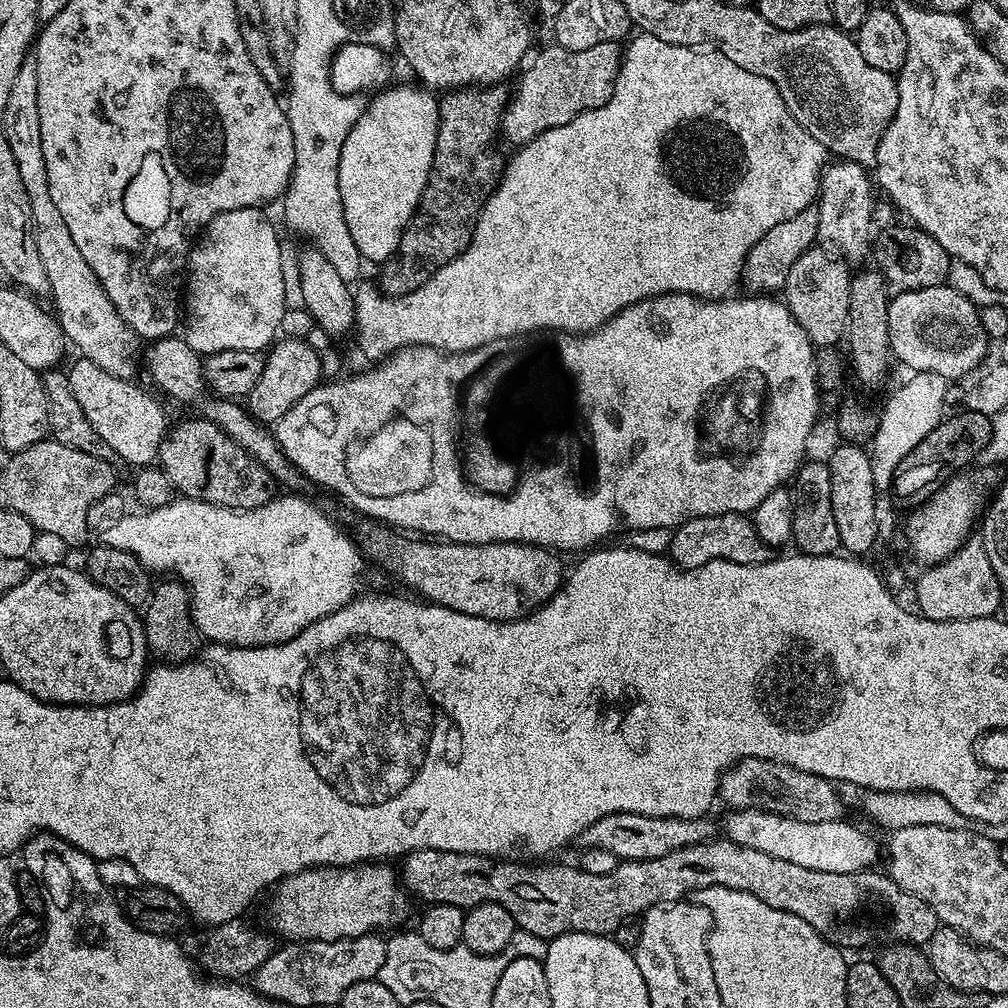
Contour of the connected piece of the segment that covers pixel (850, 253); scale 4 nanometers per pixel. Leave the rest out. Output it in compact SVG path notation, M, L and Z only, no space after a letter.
M840 160L839 162L832 162L825 167L821 177L820 186L818 189L818 207L816 208L816 213L818 214L818 237L829 249L835 250L849 265L855 266L855 264L863 265L865 261L869 259L870 249L874 243L874 231L872 232L872 188L874 192L874 184L870 179L869 169L862 167L860 164L855 164L849 160Z

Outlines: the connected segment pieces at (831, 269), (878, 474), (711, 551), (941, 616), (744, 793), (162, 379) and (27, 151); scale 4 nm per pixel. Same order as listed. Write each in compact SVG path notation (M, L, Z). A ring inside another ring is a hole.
M820 246L809 248L802 258L798 258L798 262L794 262L794 266L790 266L790 274L786 274L782 289L782 299L798 326L808 335L808 341L817 349L831 348L841 343L848 327L851 285L849 265L839 255Z
M912 372L909 380L889 398L884 409L879 409L876 421L876 433L872 435L867 449L870 470L874 474L874 486L877 493L884 494L892 488L892 479L896 476L898 466L934 426L945 419L946 407L943 399L950 382L942 374L929 372ZM872 447L872 448L871 448Z
M714 514L702 518L690 518L678 525L672 534L670 559L677 568L706 566L711 560L729 560L739 564L761 564L773 559L773 549L762 543L756 533L756 525L744 514Z
M969 538L956 552L941 564L925 567L916 580L916 604L919 615L928 620L961 620L962 618L986 618L999 613L1002 597L1000 583L986 558L984 541Z
M746 758L727 768L720 780L719 799L725 800L729 809L757 808L779 816L789 816L798 822L830 822L845 815L844 804L836 793L833 781L806 774L806 770L794 770L782 762Z
M179 335L164 336L161 340L151 341L142 352L142 368L148 371L148 376L168 396L173 396L180 404L189 404L197 408L199 415L205 420L214 422L242 450L246 450L256 461L263 466L276 481L277 485L288 490L300 490L305 487L303 474L286 458L286 454L278 446L275 435L265 425L257 422L248 413L243 403L234 400L217 398L209 393L204 383L204 362L199 352L190 350L190 346Z
M24 59L14 77L2 126L6 130L6 142L10 142L14 162L18 162L18 174L26 189L26 198L30 198L34 243L38 246L38 255L42 257L48 292L56 307L54 315L64 332L65 341L71 347L73 344L83 359L94 362L94 366L115 376L131 377L131 372L138 368L138 357L142 352L141 337L122 319L118 310L114 310L102 282L98 282L94 270L90 270L86 258L82 258L82 250L74 246L74 237L50 194L46 158L42 158L42 122L38 122L38 66L35 59Z

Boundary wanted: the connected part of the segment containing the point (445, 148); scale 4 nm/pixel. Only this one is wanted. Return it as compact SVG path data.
M500 86L457 88L449 91L445 100L439 101L440 125L434 146L434 162L420 199L420 206L412 215L412 223L402 234L396 253L384 261L379 269L381 272L378 287L385 296L402 296L418 290L439 268L446 266L467 250L472 232L476 229L476 220L502 175L502 160L500 164L495 150L492 149L496 136L498 140L504 106L510 99L509 93L504 93L502 89Z

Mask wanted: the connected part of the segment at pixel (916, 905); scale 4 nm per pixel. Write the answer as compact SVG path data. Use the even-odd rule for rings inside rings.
M713 838L707 840L705 844L695 844L694 846L686 846L682 850L674 850L670 854L662 854L662 858L650 858L649 860L626 860L620 862L614 870L608 874L590 874L586 870L572 864L552 864L556 862L544 862L537 866L532 862L517 862L514 860L493 860L490 856L479 856L478 854L454 854L446 850L418 850L410 852L403 857L402 864L404 869L399 869L398 876L402 881L402 887L405 893L417 896L420 900L425 900L425 905L431 906L434 904L449 904L450 906L458 906L465 910L478 906L479 904L497 904L502 906L502 910L506 910L506 914L510 914L510 918L514 918L517 929L521 933L529 932L532 936L537 936L541 942L547 942L561 936L562 934L570 934L571 932L585 932L586 934L598 934L599 936L607 936L615 933L619 924L631 920L633 918L643 917L645 912L649 912L654 906L659 904L669 904L675 900L683 900L691 897L692 893L702 890L703 888L729 888L730 890L738 890L750 894L754 898L758 898L762 902L766 902L766 906L770 906L775 912L785 912L794 918L802 918L802 922L806 922L810 926L814 926L814 930L824 940L829 940L831 944L835 944L841 950L849 950L848 948L868 948L871 944L875 946L887 946L889 944L915 944L917 946L927 945L930 938L934 938L938 921L934 910L930 910L930 906L926 902L922 902L922 898L918 898L912 892L902 890L902 886L898 886L892 880L892 877L880 870L869 870L866 872L851 872L850 874L826 874L826 870L806 870L806 866L797 866L795 862L782 862L782 858L774 858L774 854L762 854L762 850L754 850L753 848L743 848L734 843L733 840L727 838Z

